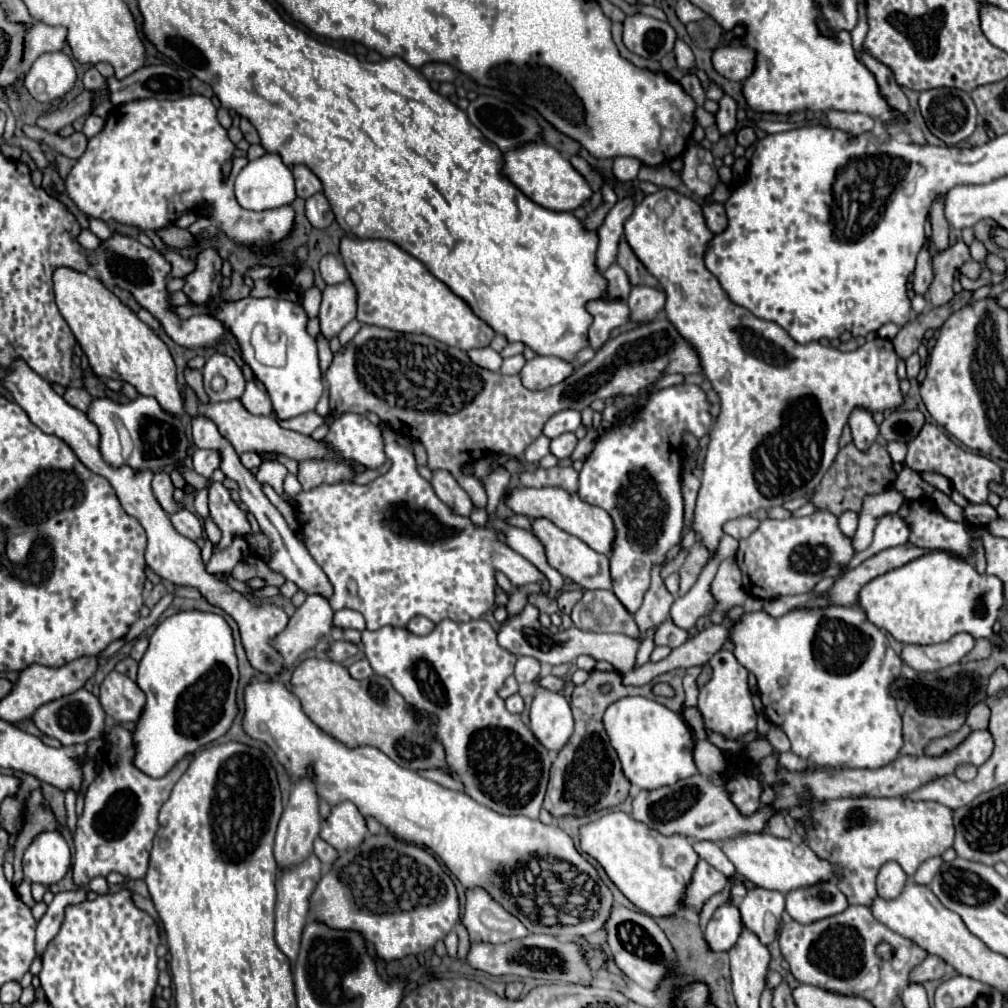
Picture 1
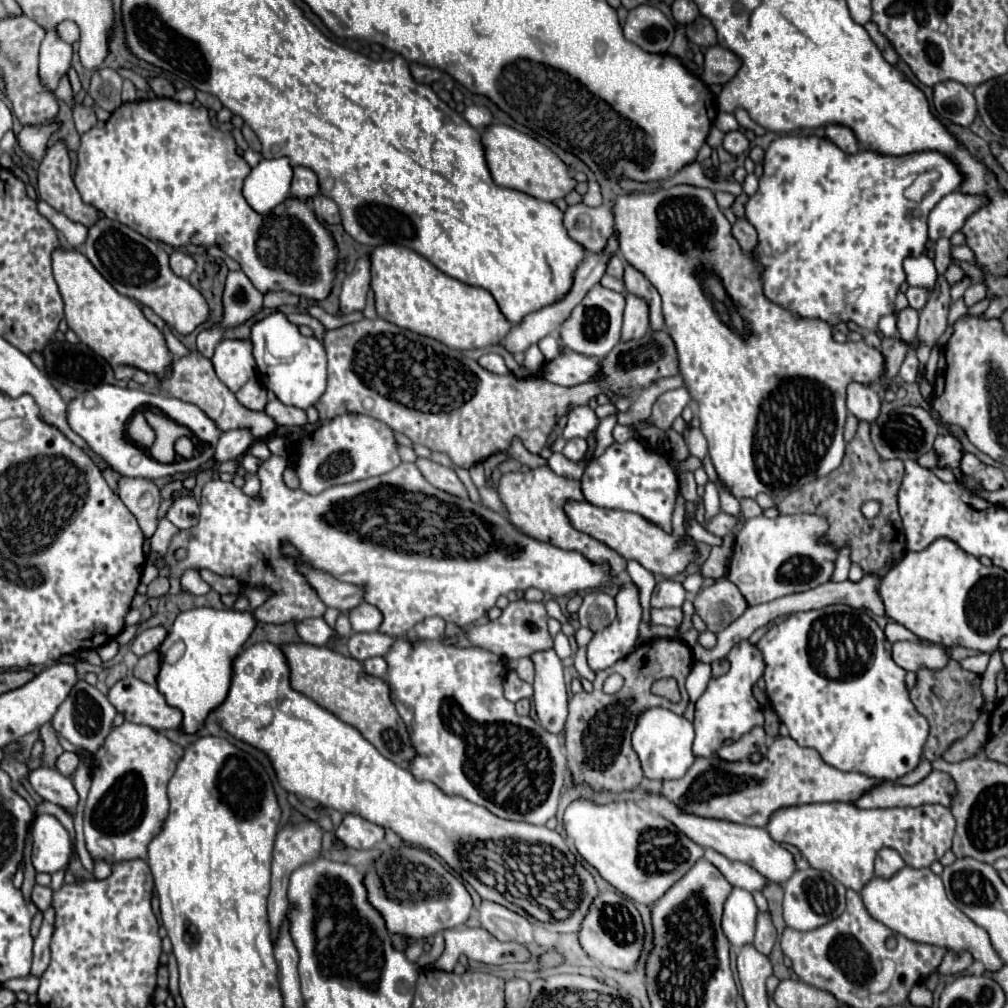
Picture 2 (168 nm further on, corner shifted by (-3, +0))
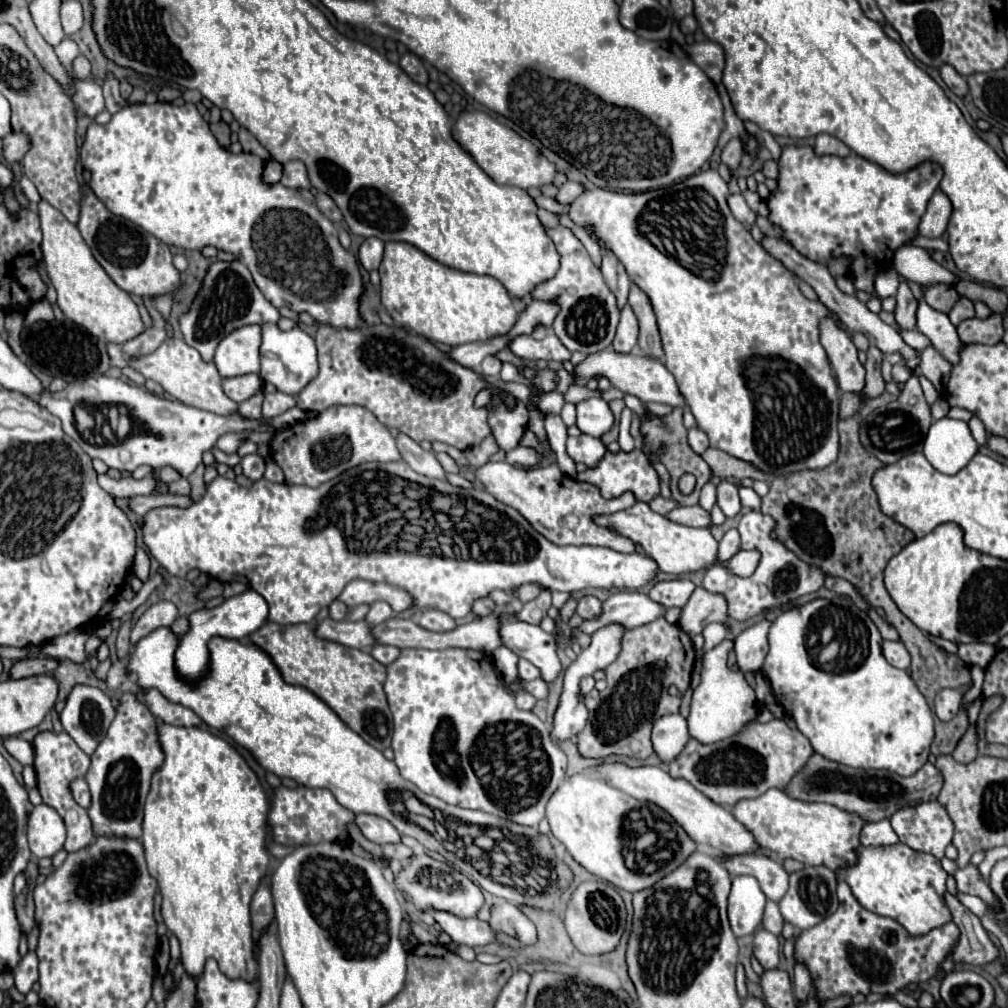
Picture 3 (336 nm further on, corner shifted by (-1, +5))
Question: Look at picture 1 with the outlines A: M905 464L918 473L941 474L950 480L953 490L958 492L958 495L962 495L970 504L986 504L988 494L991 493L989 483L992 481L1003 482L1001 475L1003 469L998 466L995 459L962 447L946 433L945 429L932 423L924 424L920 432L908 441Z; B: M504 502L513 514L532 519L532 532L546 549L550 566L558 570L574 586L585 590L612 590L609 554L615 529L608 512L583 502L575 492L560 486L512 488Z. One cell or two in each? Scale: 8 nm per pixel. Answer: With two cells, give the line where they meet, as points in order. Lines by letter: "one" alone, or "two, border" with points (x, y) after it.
A: one
B: two, border (532, 519), (545, 517), (561, 529), (579, 537), (593, 549), (608, 555)

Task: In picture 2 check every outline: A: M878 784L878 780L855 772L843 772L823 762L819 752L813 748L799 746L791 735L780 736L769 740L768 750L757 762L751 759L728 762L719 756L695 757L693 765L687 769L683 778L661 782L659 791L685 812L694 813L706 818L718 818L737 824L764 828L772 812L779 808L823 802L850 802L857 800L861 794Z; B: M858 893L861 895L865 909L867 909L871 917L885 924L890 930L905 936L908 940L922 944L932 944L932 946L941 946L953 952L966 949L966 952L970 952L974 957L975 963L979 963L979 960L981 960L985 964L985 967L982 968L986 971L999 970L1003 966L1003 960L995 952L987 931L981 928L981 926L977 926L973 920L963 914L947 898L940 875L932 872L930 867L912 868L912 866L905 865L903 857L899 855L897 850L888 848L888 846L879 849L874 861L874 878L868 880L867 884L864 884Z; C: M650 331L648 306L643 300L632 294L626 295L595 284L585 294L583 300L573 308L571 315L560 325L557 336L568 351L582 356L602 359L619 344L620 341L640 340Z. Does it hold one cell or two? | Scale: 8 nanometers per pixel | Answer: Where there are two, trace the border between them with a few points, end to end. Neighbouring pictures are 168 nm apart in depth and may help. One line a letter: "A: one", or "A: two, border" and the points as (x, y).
A: one
B: two, border (906, 865), (889, 877), (874, 875)
C: two, border (626, 295), (621, 324), (621, 340)

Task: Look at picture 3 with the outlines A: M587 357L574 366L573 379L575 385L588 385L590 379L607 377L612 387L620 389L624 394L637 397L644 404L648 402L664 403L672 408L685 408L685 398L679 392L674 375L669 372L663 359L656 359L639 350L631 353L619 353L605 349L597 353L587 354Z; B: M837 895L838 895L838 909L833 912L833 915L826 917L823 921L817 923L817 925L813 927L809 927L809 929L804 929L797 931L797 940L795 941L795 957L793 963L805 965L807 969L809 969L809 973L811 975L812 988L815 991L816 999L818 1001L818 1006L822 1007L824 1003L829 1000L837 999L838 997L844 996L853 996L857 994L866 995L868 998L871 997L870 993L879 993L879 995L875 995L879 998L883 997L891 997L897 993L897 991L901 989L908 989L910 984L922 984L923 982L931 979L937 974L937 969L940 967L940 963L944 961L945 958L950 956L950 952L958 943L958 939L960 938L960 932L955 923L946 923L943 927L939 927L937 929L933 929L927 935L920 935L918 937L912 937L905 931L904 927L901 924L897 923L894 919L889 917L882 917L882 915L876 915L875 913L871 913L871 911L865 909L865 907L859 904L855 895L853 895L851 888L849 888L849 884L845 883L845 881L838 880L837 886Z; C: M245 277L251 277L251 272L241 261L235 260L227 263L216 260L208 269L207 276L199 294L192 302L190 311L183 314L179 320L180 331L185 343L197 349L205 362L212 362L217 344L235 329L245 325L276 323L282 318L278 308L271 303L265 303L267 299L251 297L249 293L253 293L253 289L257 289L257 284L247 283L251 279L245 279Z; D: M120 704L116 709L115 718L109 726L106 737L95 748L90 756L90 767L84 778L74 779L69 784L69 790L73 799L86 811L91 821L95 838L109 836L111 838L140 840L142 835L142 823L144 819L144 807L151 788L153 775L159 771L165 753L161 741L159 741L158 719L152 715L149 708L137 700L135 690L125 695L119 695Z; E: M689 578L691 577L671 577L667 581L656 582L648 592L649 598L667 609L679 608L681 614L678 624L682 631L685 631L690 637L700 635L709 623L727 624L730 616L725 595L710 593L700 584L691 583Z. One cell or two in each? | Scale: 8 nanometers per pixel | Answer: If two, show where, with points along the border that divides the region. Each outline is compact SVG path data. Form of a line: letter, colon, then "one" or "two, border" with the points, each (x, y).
A: one
B: one
C: one
D: two, border (84, 777), (90, 795), (88, 808)
E: two, border (697, 584), (688, 597), (681, 610)

